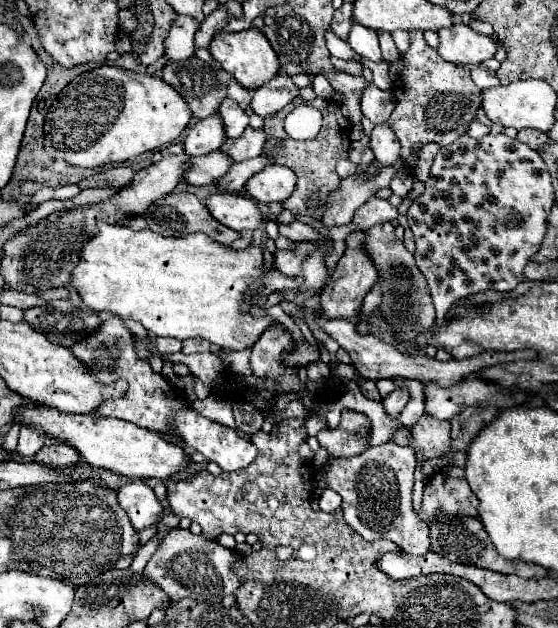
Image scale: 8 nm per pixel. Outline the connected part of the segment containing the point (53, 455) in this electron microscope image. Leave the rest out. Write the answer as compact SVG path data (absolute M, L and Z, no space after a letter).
M51 444L51 446L43 446L39 450L39 454L35 454L35 462L47 464L47 466L75 466L81 460L79 452L73 450L73 446L69 444Z

